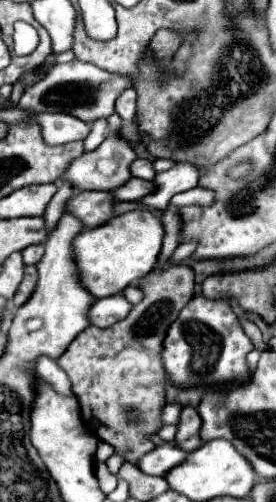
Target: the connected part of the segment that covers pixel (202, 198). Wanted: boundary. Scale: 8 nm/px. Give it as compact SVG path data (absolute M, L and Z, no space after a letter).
M194 187L188 193L178 193L176 197L170 199L172 207L184 207L184 205L212 205L214 203L214 193L204 189L204 187Z

